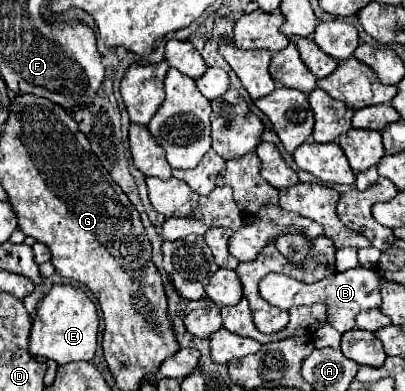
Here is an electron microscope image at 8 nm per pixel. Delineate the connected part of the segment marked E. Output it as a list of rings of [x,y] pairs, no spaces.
[[[53,285],[37,307],[37,317],[33,319],[29,337],[29,353],[33,357],[53,359],[59,365],[79,359],[91,361],[97,351],[97,329],[99,315],[95,303],[83,289],[75,289],[73,285]]]

